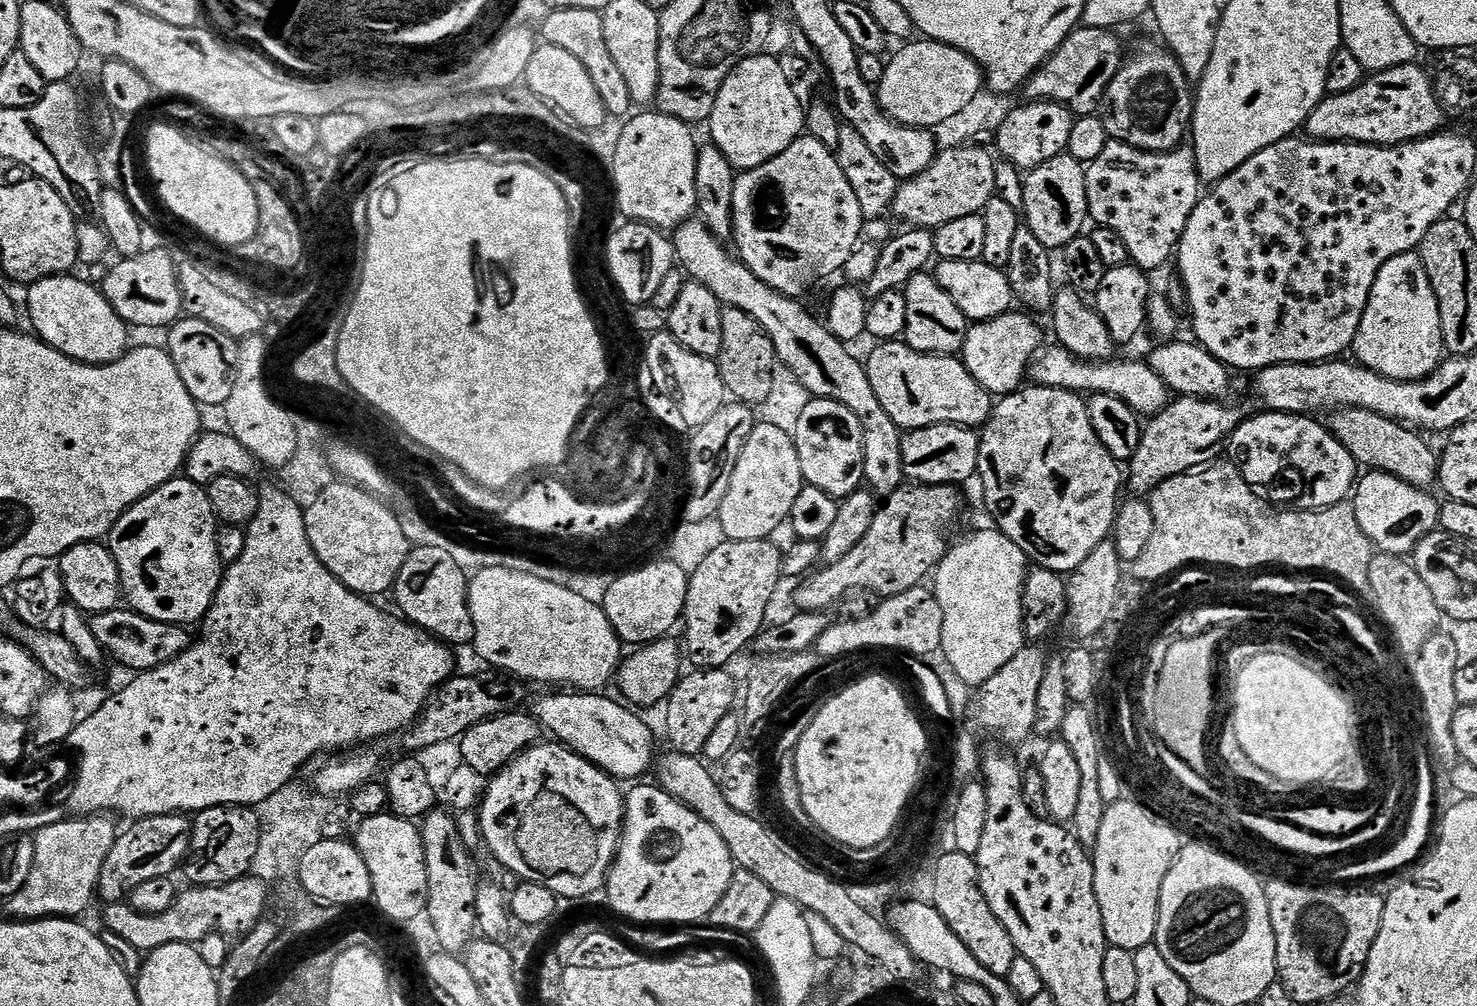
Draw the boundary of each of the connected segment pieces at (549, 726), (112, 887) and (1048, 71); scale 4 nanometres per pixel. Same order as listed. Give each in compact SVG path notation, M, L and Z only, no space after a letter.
M572 690L553 692L556 692L553 696L542 697L530 708L531 715L539 720L545 733L553 732L559 743L616 777L617 781L636 782L647 777L644 776L647 772L649 775L654 764L652 732L644 725L642 717L632 713L635 711L627 703L604 696L608 694L577 694Z
M175 812L172 816L148 816L129 823L129 828L117 835L110 854L106 854L100 875L99 899L104 899L105 905L118 904L127 901L142 882L172 876L175 868L189 859L193 823L193 817L182 812Z
M1078 27L1063 40L1045 64L1028 79L1023 95L1032 102L1051 100L1069 108L1076 116L1091 116L1099 109L1105 90L1122 63L1120 40L1115 31L1106 28Z

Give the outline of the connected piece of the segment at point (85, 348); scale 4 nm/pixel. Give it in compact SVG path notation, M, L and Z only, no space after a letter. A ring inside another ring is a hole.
M65 274L63 276L47 276L38 282L27 285L26 292L28 292L28 312L26 308L26 316L32 319L31 331L35 333L39 339L43 340L45 344L49 344L54 350L58 350L62 354L66 354L71 360L76 360L79 364L112 364L118 358L122 358L125 352L129 351L130 343L128 344L128 332L130 333L129 325L125 324L121 316L114 310L114 306L110 306L110 302L104 296L103 291L99 287L96 288L92 284L87 284L84 280L79 280L76 274Z

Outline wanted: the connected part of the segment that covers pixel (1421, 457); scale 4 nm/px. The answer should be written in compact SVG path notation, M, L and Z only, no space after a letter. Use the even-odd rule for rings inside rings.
M1340 406L1332 414L1333 416L1329 418L1329 425L1327 424L1327 427L1330 429L1332 435L1338 438L1338 442L1342 442L1342 446L1346 446L1346 450L1350 450L1350 454L1355 458L1357 465L1364 467L1365 464L1365 469L1385 472L1402 482L1413 484L1415 488L1428 490L1437 483L1437 453L1432 453L1431 446L1423 440L1425 437L1419 431L1413 430L1411 427L1385 416L1379 416L1376 412L1371 412L1365 408Z

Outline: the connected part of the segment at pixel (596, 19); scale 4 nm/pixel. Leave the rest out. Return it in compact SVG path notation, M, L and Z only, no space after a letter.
M553 8L547 17L539 21L538 26L540 26L538 36L543 43L559 46L561 50L574 54L578 62L582 62L586 74L590 74L594 86L598 89L598 94L602 98L602 106L606 106L609 117L624 118L633 111L630 89L626 86L625 78L618 70L618 65L615 64L614 57L610 55L610 50L606 46L606 34L602 30L600 12L577 8Z

